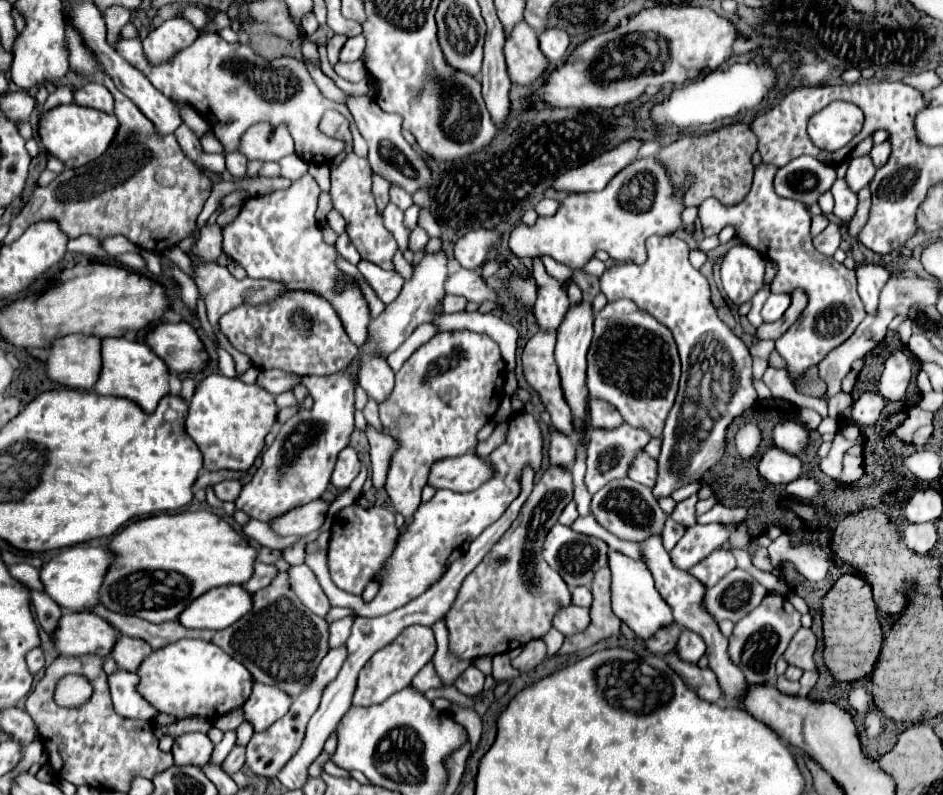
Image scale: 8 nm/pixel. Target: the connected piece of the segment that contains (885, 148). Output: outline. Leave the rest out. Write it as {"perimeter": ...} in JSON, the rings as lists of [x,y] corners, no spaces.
{"perimeter":[[[884,142],[884,144],[878,144],[878,146],[874,146],[874,148],[870,150],[870,158],[872,158],[872,162],[876,164],[876,168],[882,168],[882,166],[886,164],[888,152],[890,152],[890,146],[888,146],[886,142]]]}

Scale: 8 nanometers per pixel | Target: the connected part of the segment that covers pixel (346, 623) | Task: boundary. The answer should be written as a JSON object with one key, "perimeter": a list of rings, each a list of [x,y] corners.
{"perimeter":[[[349,616],[344,619],[334,621],[330,624],[330,636],[328,640],[330,649],[337,648],[346,643],[351,634],[351,627],[354,622],[353,618],[353,616]]]}

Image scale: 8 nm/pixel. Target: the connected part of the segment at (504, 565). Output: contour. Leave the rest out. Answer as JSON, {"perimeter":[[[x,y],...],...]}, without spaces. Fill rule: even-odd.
{"perimeter":[[[550,466],[534,484],[532,494],[504,534],[504,540],[500,540],[500,544],[496,544],[496,548],[492,548],[492,552],[488,552],[488,556],[464,578],[456,604],[444,618],[450,630],[450,654],[458,660],[496,656],[542,638],[552,628],[556,612],[572,604],[566,582],[540,554],[550,528],[572,500],[572,488],[570,470],[564,472],[562,468]]]}

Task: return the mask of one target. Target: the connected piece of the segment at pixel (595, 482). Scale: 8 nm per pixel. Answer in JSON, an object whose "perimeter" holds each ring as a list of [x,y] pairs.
{"perimeter":[[[622,424],[616,432],[590,432],[588,470],[584,484],[590,494],[596,494],[608,480],[626,476],[632,452],[642,450],[650,436],[644,430]]]}

